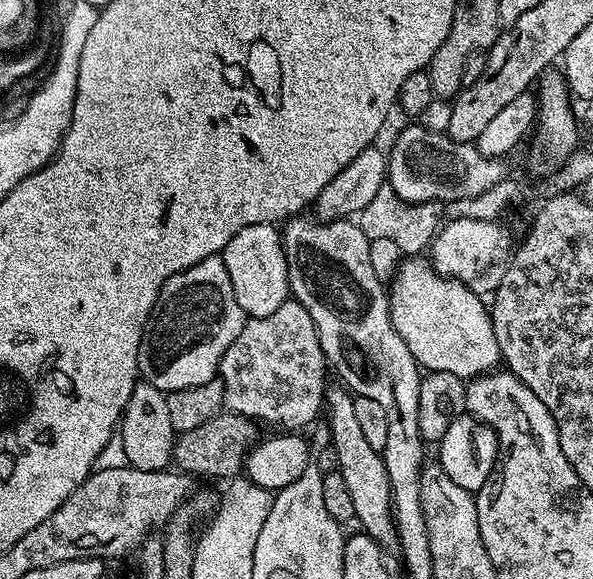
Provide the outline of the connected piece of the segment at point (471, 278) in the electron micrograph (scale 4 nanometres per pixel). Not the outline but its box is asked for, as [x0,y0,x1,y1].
[431,216,514,293]

